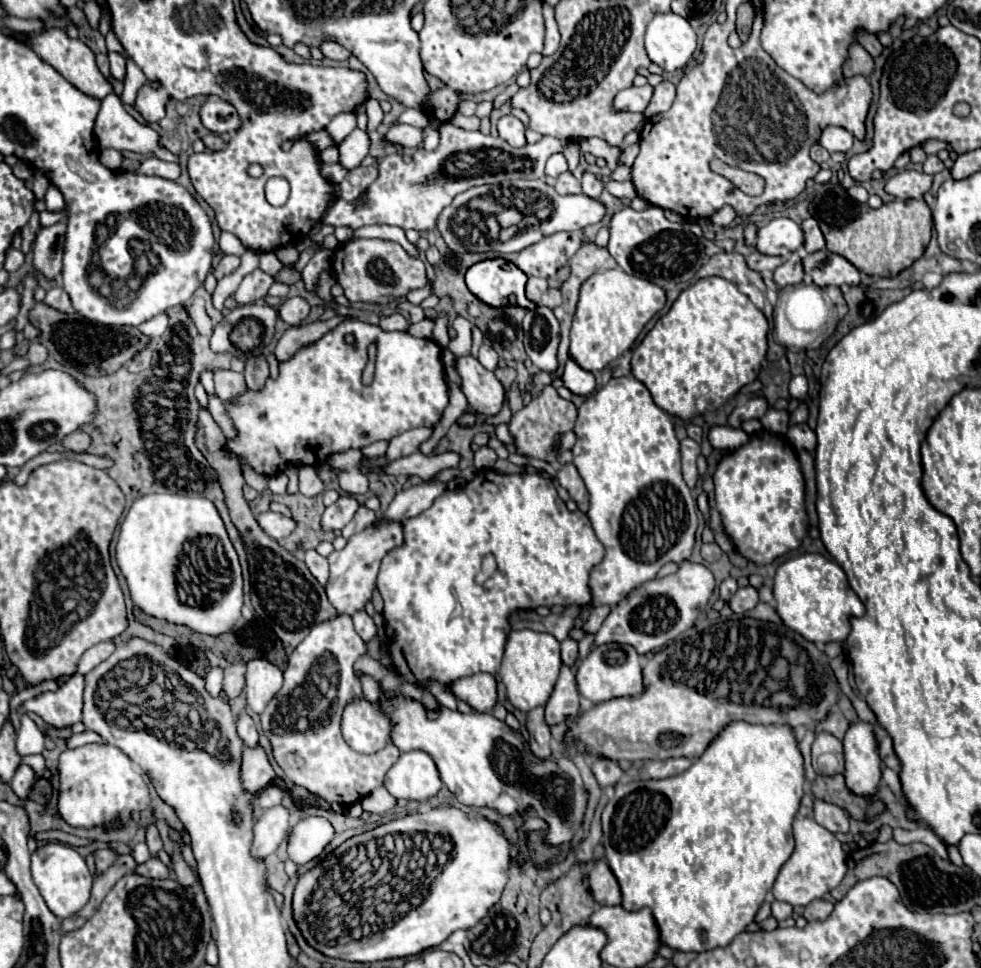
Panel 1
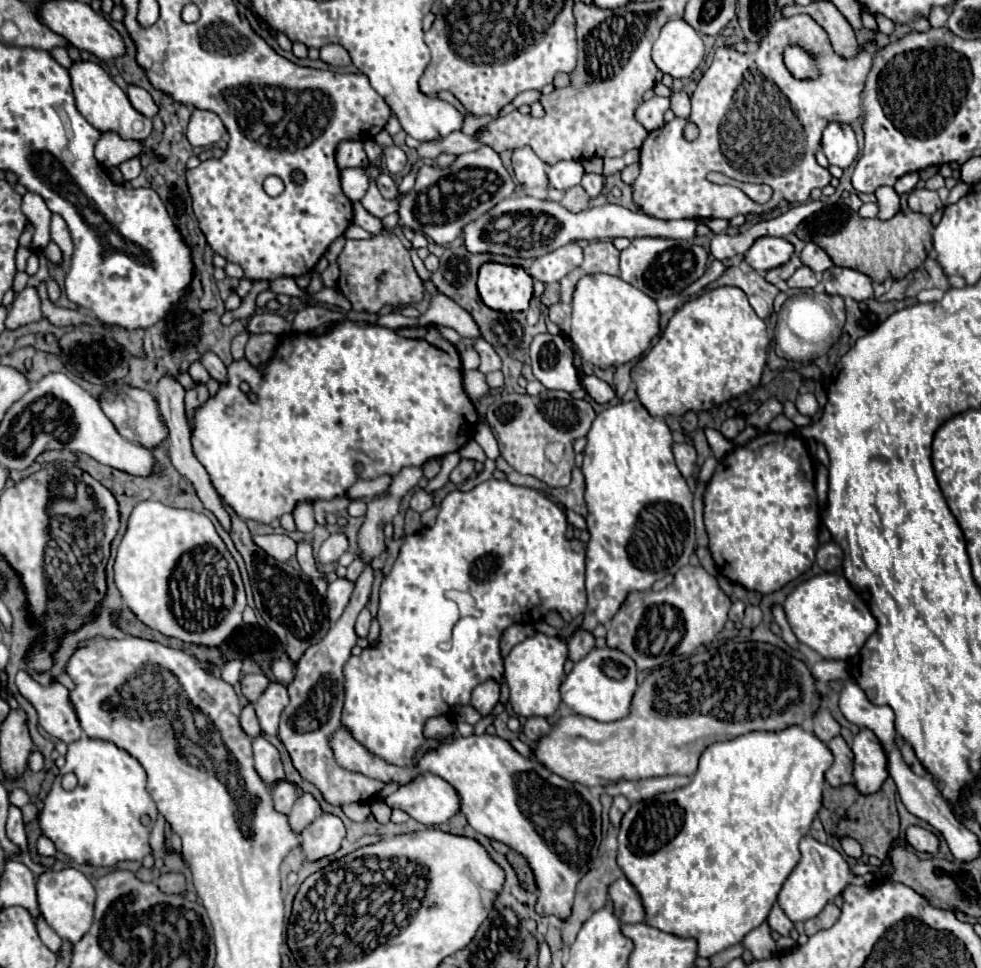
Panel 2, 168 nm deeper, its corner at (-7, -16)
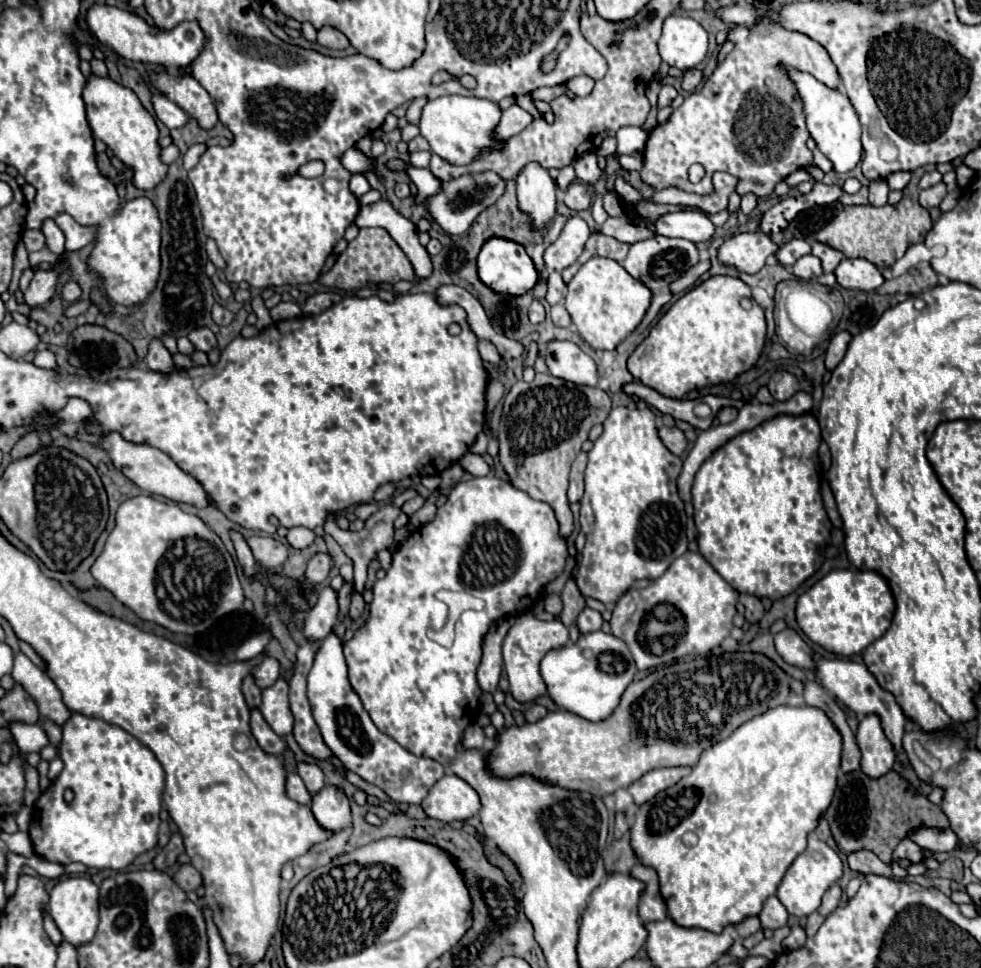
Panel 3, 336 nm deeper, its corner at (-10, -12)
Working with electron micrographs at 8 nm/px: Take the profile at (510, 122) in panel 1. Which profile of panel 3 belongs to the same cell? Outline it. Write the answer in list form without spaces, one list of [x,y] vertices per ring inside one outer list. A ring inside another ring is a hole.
[[[528,162],[518,178],[518,204],[528,212],[536,226],[548,224],[556,214],[556,186],[548,170],[538,162]]]

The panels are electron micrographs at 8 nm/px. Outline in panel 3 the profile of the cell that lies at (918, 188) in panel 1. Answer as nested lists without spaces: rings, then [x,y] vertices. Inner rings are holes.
[[[940,182],[940,184],[930,186],[930,188],[926,188],[926,190],[920,192],[920,204],[924,208],[934,208],[934,206],[940,206],[940,202],[944,200],[944,196],[946,196],[946,184]]]

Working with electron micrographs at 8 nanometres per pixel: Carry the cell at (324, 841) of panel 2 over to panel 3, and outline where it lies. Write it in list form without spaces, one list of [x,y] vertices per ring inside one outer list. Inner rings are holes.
[[[324,786],[312,798],[312,814],[316,822],[328,832],[340,832],[350,826],[350,804],[342,790],[334,786]]]

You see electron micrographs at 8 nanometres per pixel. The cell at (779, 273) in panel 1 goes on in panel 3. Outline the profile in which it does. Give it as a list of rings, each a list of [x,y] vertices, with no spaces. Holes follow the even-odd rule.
[[[812,254],[808,256],[802,256],[794,266],[792,266],[792,274],[796,278],[802,278],[802,280],[812,280],[812,278],[818,278],[822,276],[822,266],[820,266],[820,260]]]

